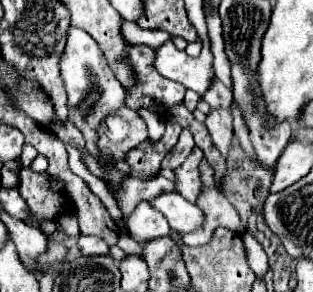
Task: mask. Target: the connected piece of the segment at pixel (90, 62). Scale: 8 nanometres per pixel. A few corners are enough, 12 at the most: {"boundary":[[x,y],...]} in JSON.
{"boundary":[[68,28],[60,76],[70,120],[96,158],[104,114],[124,106],[96,40]]}

